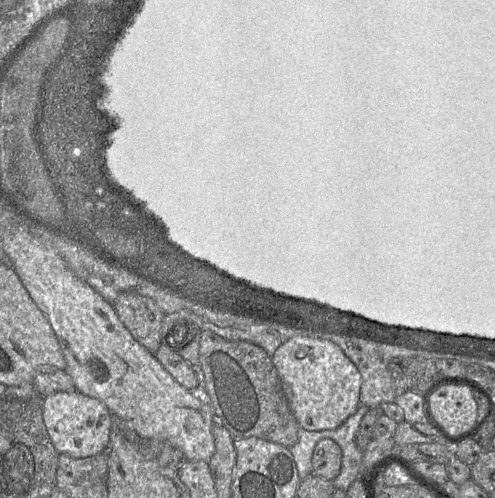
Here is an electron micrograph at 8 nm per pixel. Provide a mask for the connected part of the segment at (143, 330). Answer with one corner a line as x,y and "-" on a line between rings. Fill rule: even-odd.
135,292
120,294
113,303
121,323
153,355
162,343
164,314
152,299

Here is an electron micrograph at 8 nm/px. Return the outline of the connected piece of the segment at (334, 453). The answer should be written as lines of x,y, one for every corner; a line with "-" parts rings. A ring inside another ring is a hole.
323,438
315,445
312,454
312,474
332,481
340,472
342,451
330,438

